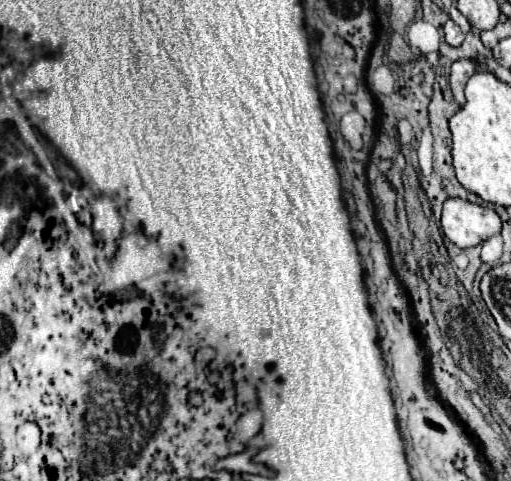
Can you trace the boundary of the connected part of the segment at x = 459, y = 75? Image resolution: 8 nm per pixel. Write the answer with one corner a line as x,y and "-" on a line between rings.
462,58
455,61
450,69
450,89
458,104
464,104
464,86
466,80
476,71
476,65
473,60

